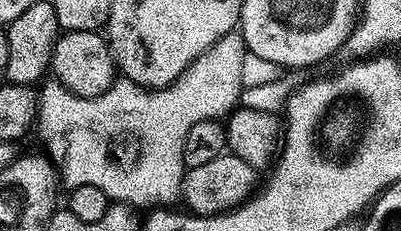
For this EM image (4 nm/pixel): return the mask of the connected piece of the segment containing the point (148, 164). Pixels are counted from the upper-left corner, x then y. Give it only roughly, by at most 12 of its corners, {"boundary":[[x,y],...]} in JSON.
{"boundary":[[244,36],[165,89],[39,89],[35,133],[66,190],[172,206],[195,123],[238,108]]}

